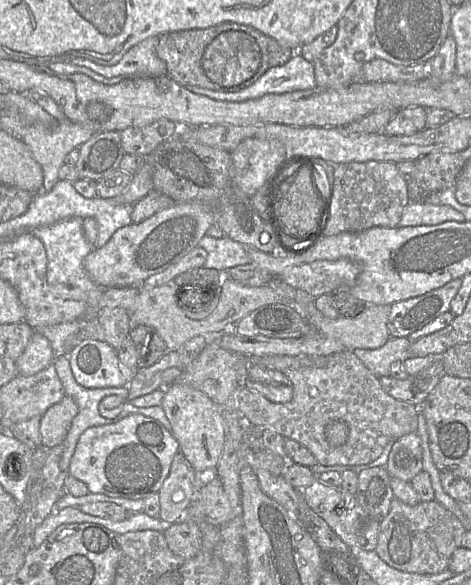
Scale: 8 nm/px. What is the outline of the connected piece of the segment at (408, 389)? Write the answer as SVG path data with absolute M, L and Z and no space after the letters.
M441 356L434 358L429 367L416 375L399 380L389 376L379 378L382 389L395 399L421 406L426 397L445 375Z

